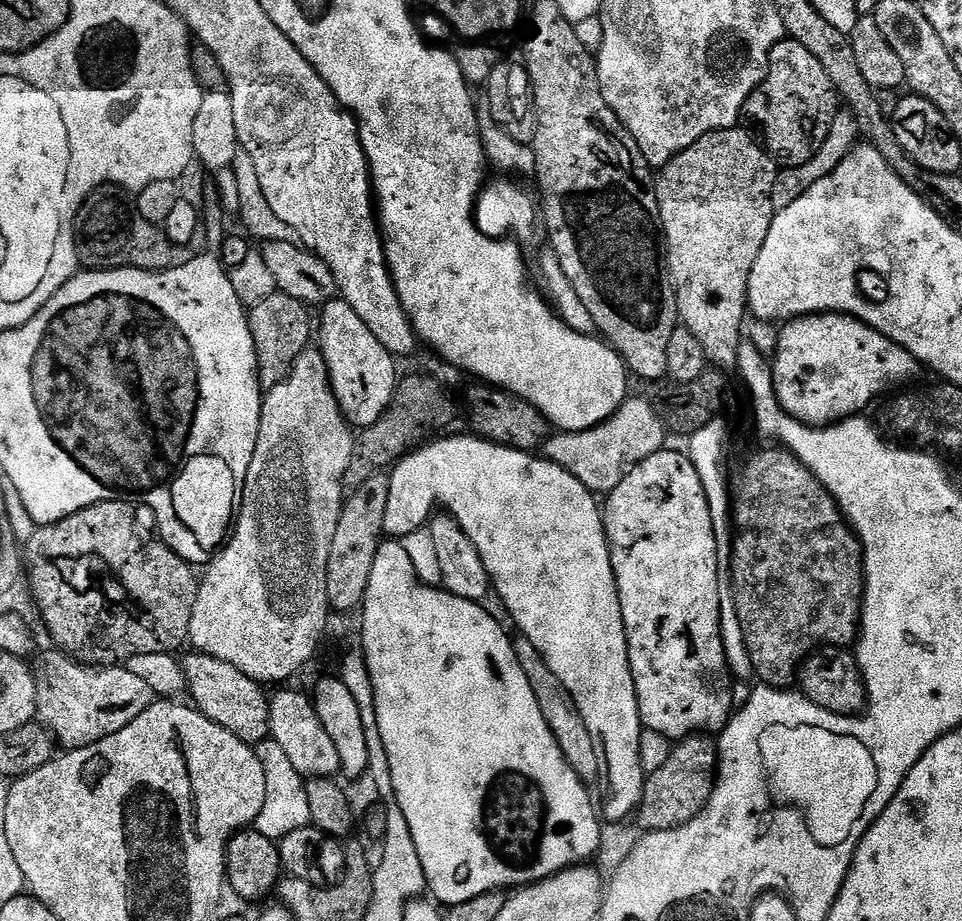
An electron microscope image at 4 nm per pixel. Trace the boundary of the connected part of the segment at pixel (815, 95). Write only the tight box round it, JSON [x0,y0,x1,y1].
[746,38,837,168]

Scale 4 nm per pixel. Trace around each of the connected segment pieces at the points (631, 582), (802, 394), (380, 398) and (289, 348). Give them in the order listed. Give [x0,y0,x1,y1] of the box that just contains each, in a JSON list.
[[602,450,733,742],[770,312,918,428],[318,300,398,430],[248,291,314,390]]

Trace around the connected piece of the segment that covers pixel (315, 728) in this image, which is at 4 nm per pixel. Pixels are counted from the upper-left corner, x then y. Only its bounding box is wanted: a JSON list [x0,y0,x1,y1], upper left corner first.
[270,687,340,780]

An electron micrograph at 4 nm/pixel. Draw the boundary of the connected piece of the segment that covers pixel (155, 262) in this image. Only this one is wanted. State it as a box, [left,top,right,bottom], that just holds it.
[74,186,174,272]

